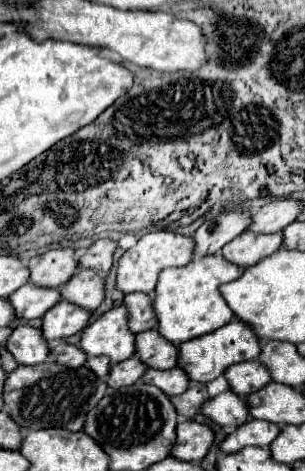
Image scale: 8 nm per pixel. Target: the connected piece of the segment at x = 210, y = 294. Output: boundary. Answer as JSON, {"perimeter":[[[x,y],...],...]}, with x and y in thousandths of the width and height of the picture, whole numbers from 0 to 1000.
{"perimeter":[[[698,539],[679,548],[652,548],[620,556],[600,569],[541,569],[521,582],[521,599],[508,611],[508,667],[521,675],[515,701],[574,735],[613,726],[626,718],[666,713],[711,696],[731,696],[744,684],[770,675],[744,641],[731,641],[718,624],[718,607],[757,599],[790,586],[790,569],[744,556],[725,539]]]}

